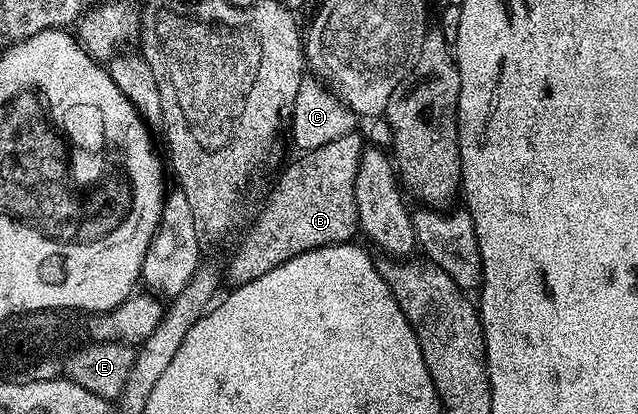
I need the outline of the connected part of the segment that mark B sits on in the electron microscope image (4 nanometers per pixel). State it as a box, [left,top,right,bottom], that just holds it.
[226,132,366,288]

